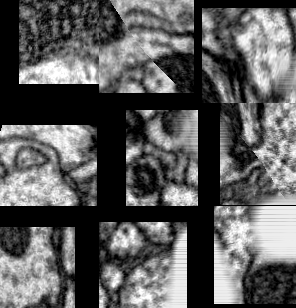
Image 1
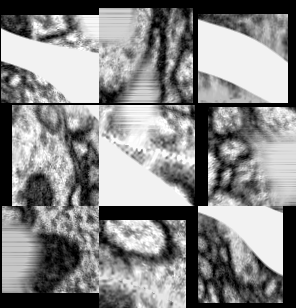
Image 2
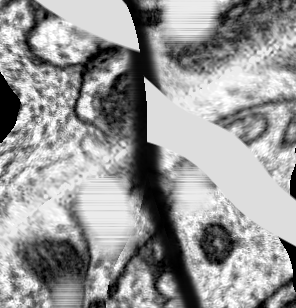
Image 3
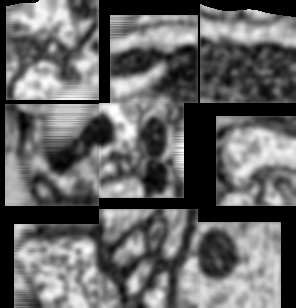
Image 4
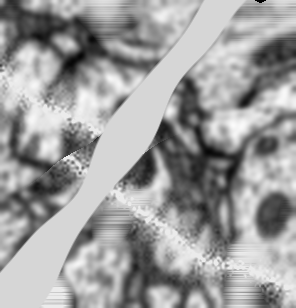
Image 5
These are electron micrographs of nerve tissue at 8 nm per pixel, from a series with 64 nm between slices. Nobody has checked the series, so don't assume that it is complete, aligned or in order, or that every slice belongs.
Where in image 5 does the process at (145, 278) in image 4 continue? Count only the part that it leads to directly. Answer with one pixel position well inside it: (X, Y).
(163, 298)

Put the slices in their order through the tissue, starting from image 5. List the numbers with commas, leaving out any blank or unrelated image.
5, 2, 3, 1, 4

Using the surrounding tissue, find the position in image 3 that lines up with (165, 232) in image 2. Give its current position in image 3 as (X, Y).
(31, 43)

